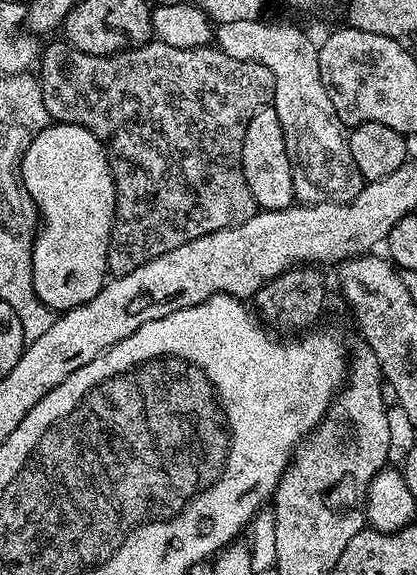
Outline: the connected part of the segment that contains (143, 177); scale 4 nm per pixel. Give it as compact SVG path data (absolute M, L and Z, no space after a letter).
M152 39L146 45L136 49L126 49L113 53L110 57L89 55L85 51L77 51L73 46L60 43L51 45L40 52L37 57L37 76L41 87L41 99L45 103L45 111L49 111L52 122L64 125L80 125L85 127L107 149L107 158L115 180L115 222L111 228L111 246L107 252L107 271L111 277L129 275L129 271L137 271L145 263L189 243L193 239L201 239L201 235L209 235L213 231L228 229L249 220L257 212L253 195L249 191L249 183L245 183L243 170L243 144L245 131L249 127L249 119L257 115L257 111L268 108L274 95L273 74L261 63L243 62L230 58L218 47L202 49L182 49L169 47L164 41Z

